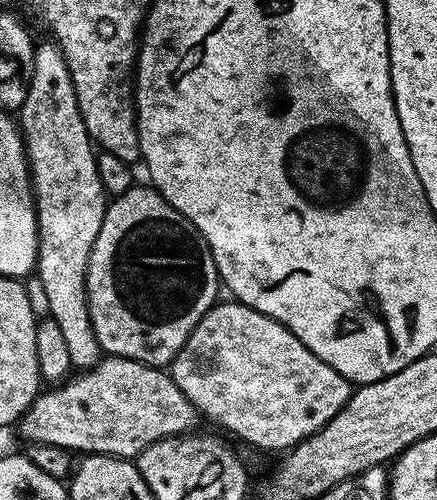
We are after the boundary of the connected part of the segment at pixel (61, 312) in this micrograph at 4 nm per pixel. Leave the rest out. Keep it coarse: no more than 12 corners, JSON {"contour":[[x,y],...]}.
{"contour":[[56,42],[18,110],[35,271],[72,368],[103,358],[86,271],[109,199]]}

